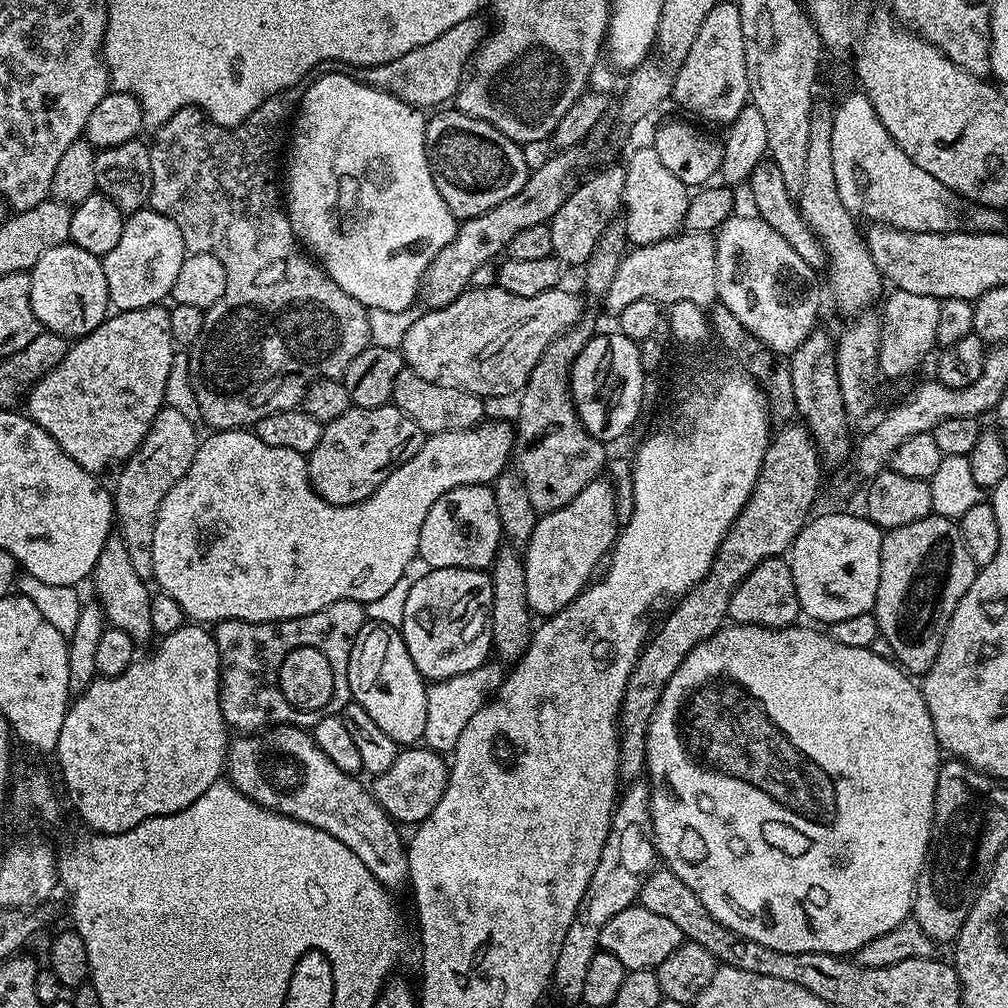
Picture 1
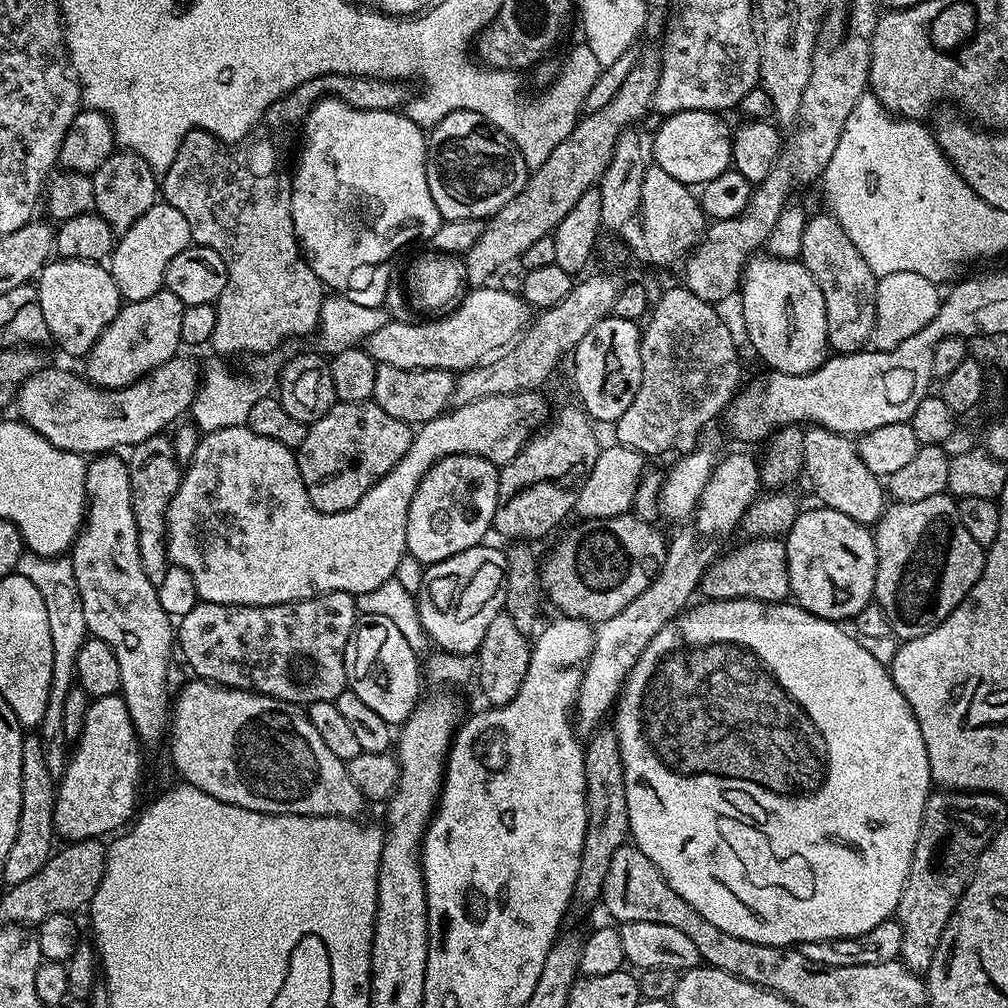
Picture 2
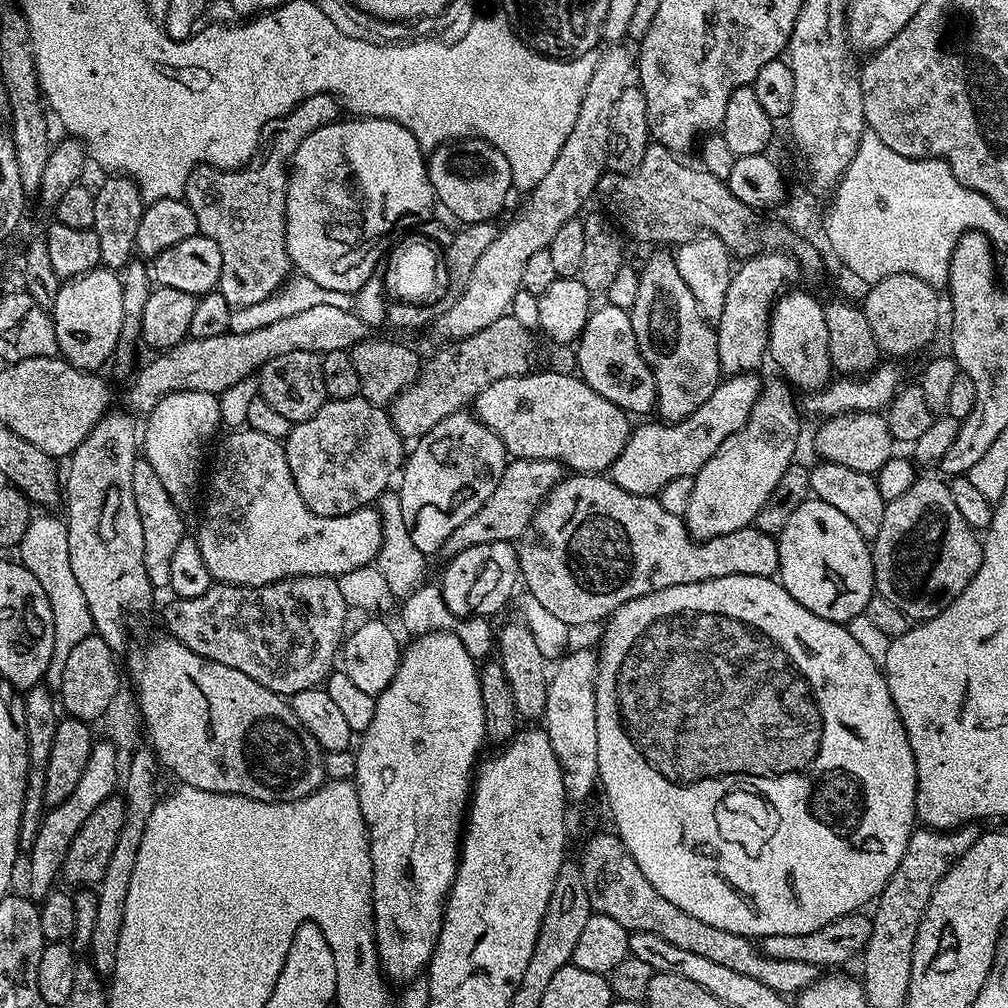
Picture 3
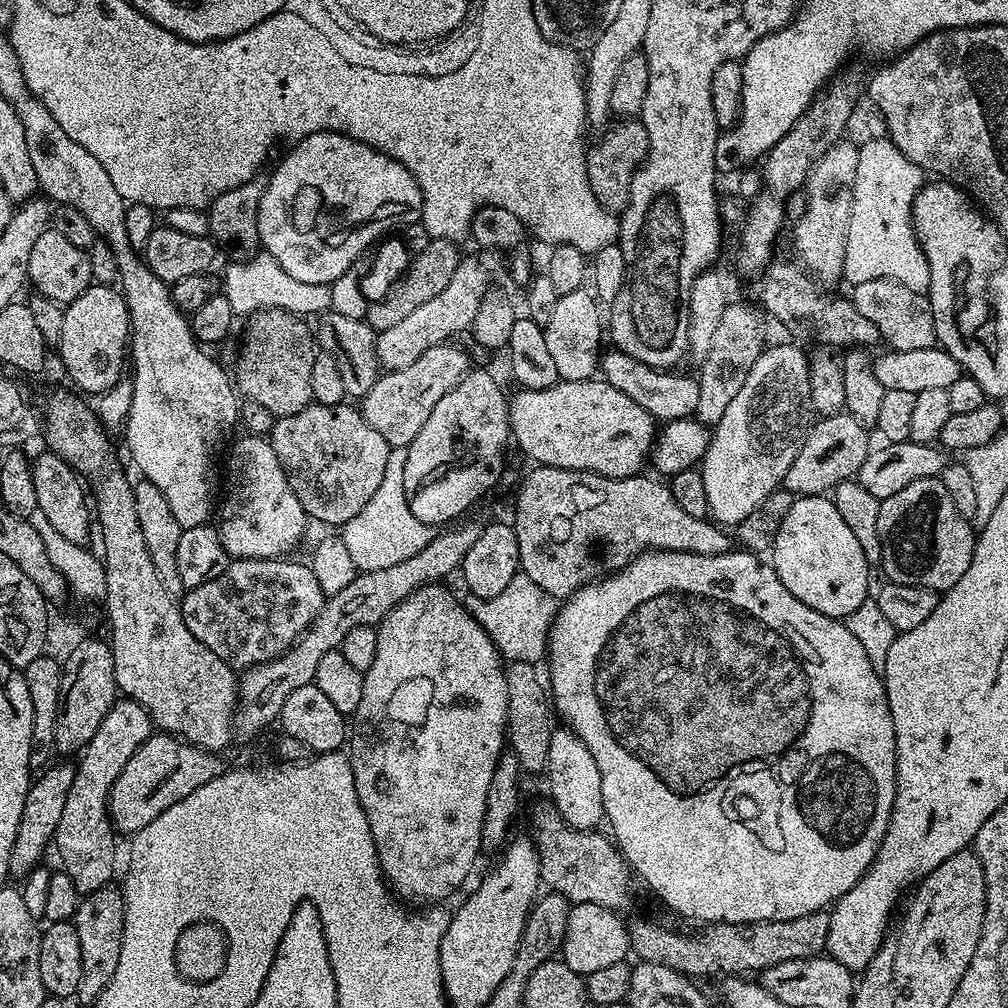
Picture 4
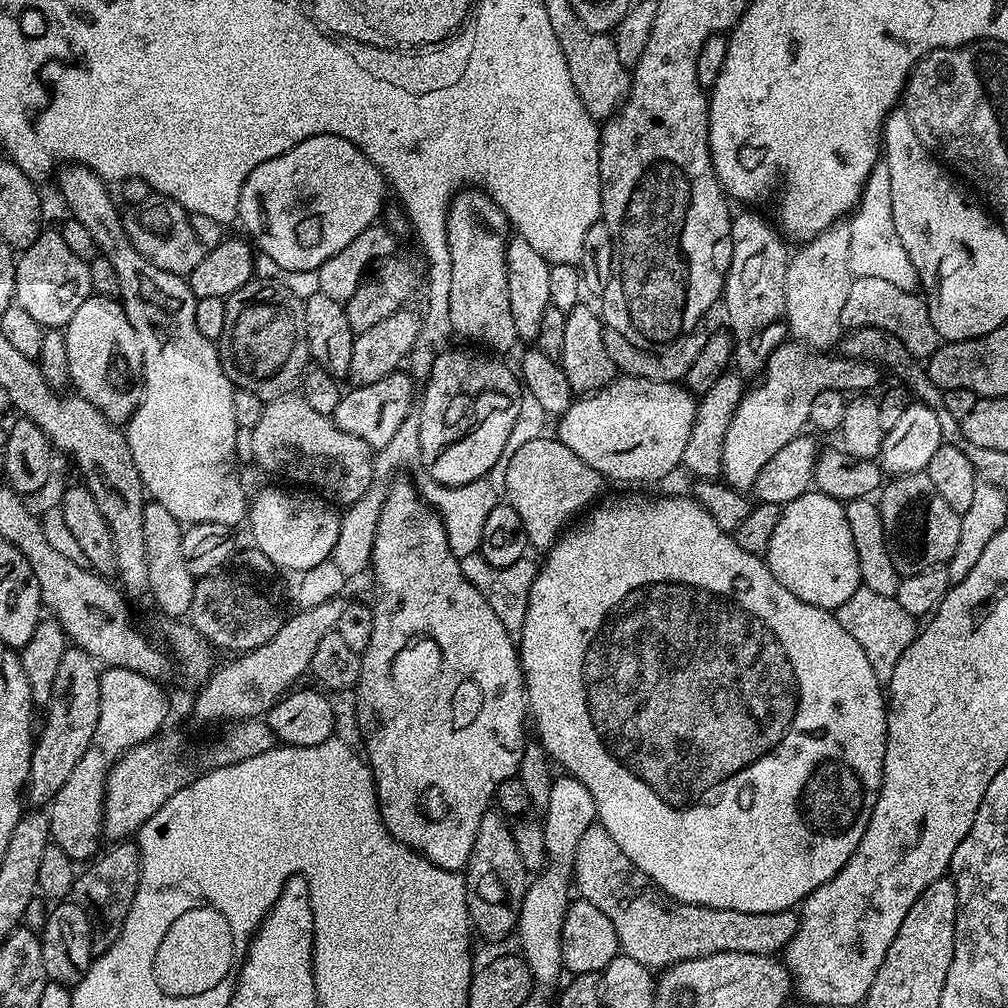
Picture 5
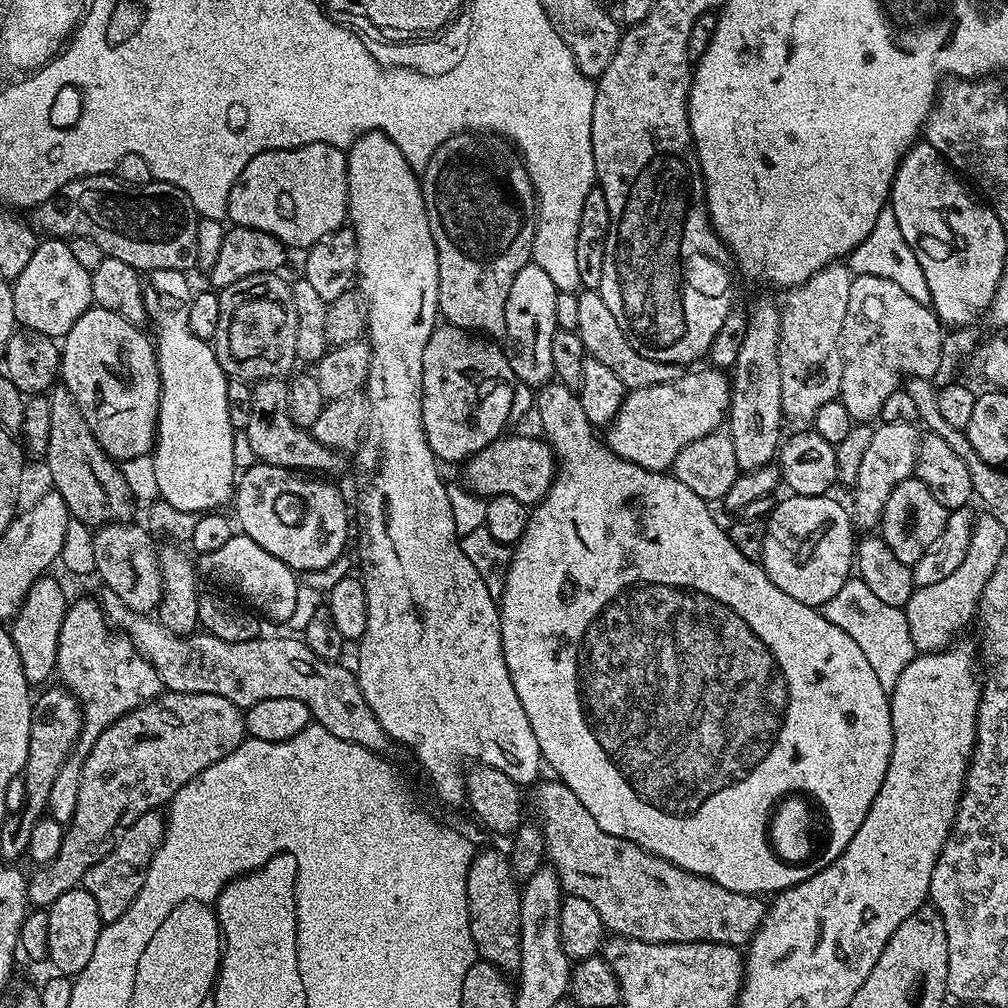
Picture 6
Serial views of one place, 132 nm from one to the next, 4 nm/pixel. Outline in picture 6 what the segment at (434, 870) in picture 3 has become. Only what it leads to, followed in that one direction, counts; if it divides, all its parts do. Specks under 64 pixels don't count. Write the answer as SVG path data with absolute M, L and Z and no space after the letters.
M368 132L359 136L346 152L348 158L348 219L347 223L356 231L356 274L358 292L366 305L366 343L372 350L372 361L368 371L366 395L368 397L368 426L364 430L360 447L354 453L356 459L356 508L360 511L360 572L364 581L368 609L366 610L366 634L358 641L360 653L356 656L354 671L356 681L360 684L366 702L370 702L370 710L374 710L374 718L386 730L389 741L405 744L416 755L416 760L428 771L432 779L432 788L444 800L465 799L462 787L462 767L460 756L472 760L477 765L493 768L506 774L516 784L532 786L541 779L542 757L538 738L534 738L534 730L530 730L530 718L526 718L526 710L522 710L522 702L518 702L518 694L514 694L514 682L510 682L510 670L506 670L506 658L502 654L502 634L500 633L500 609L498 600L491 596L481 575L474 570L474 565L466 558L460 545L461 537L457 535L454 514L451 512L449 485L440 477L436 455L430 450L426 430L422 422L422 354L426 350L426 342L430 342L430 334L438 327L438 250L434 246L434 234L430 234L430 218L426 214L424 189L418 179L417 169L406 162L402 150L386 134Z

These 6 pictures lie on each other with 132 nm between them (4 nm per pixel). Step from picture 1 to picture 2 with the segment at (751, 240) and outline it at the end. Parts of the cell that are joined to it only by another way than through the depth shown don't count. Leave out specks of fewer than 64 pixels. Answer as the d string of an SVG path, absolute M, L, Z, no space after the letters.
M767 254L753 255L744 267L742 283L738 289L740 296L740 312L744 315L744 328L748 331L748 340L752 348L765 360L773 372L782 374L810 374L823 366L830 355L828 347L828 327L826 326L826 302L822 298L822 290L818 290L818 282L801 264L799 259L783 260Z

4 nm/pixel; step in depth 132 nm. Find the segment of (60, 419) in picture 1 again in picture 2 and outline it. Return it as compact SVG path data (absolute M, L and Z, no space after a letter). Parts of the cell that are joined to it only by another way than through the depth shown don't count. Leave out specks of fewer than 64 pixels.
M161 290L142 298L125 303L120 313L102 330L98 342L88 351L87 379L99 388L128 388L138 382L150 370L162 366L181 351L182 314L185 304L175 294Z

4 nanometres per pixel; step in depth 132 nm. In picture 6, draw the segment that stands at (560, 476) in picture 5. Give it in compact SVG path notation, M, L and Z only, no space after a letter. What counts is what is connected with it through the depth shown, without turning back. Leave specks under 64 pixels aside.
M509 434L501 435L500 439L487 444L482 450L478 450L473 456L469 456L463 461L464 468L463 483L467 485L471 491L477 496L483 498L491 498L494 496L513 496L518 498L518 502L522 502L526 506L535 506L543 500L544 496L550 490L552 479L556 477L556 453L552 447L548 445L547 440L537 438L531 440L528 436L508 436Z

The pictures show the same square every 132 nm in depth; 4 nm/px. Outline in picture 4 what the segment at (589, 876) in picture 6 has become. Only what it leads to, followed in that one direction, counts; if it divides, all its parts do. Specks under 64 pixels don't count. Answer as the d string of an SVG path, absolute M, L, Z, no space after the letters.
M827 911L802 914L802 918L767 920L753 924L708 924L697 936L675 932L652 920L636 920L630 924L630 948L643 962L665 964L683 976L701 978L721 974L763 974L778 962L821 955L828 947L830 915Z

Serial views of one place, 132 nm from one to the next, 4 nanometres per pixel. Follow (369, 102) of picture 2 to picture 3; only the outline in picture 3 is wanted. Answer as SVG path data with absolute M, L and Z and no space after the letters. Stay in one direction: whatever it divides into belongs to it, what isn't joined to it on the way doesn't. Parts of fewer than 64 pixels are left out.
M329 92L314 94L314 98L306 98L294 106L282 118L274 118L266 122L260 131L260 145L252 159L243 168L225 170L211 168L202 164L193 170L184 187L183 200L194 210L194 218L198 218L199 235L210 238L210 242L222 250L222 278L219 291L233 309L243 309L254 306L263 299L270 299L290 276L290 261L286 250L286 190L288 189L288 174L294 154L314 130L327 124L333 124L341 119L342 108L337 97Z

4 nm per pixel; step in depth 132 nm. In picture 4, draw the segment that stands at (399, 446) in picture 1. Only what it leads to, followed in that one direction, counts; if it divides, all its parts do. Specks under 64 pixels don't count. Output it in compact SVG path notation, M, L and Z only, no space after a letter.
M345 402L335 404L333 408L325 404L310 403L298 414L278 416L273 419L270 443L282 470L288 479L288 485L294 490L298 502L302 502L305 517L321 520L324 524L343 526L354 518L362 506L369 502L374 492L381 485L385 473L386 460L390 451L386 438L378 434L366 422L359 407Z

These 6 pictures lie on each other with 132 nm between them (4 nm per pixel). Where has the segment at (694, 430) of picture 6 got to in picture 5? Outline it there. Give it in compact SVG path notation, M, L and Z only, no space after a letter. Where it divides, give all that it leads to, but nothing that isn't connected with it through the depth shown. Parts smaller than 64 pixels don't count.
M617 375L605 388L573 399L571 406L559 413L560 425L555 435L566 446L570 446L570 450L574 450L574 454L578 454L586 466L598 470L609 481L629 480L632 484L652 484L655 480L664 480L676 467L681 467L686 442L690 442L696 417L697 397L692 397L684 386L683 383L670 380Z

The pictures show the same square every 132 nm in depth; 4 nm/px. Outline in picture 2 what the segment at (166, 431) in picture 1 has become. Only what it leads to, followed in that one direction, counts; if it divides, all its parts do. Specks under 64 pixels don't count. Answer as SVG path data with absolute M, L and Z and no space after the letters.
M161 434L146 438L146 442L135 445L127 453L126 463L130 474L130 498L134 506L134 522L138 526L138 558L142 558L142 570L146 570L146 578L152 584L162 582L166 570L170 567L168 559L168 507L180 485L182 475L181 461L176 459L176 446L167 435Z

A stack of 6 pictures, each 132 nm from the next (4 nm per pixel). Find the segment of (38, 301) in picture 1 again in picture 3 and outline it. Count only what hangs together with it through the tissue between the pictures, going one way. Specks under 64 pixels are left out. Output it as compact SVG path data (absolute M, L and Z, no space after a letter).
M98 267L93 272L65 279L50 310L54 334L58 338L59 355L75 368L100 370L113 357L122 327L121 277L111 268Z

